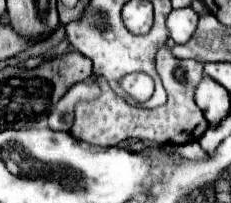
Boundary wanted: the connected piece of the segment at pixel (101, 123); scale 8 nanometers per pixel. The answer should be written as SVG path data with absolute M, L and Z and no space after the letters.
M167 46L157 52L155 62L157 62L157 74L161 76L163 86L167 90L167 102L163 106L155 110L127 108L125 100L109 90L103 76L97 76L101 96L91 102L79 102L75 106L75 122L71 126L71 134L77 140L83 140L95 146L117 146L119 142L129 138L149 140L157 144L187 144L187 142L199 140L203 132L209 128L209 122L205 120L203 110L193 100L195 84L203 76L203 64L197 60L175 58Z

